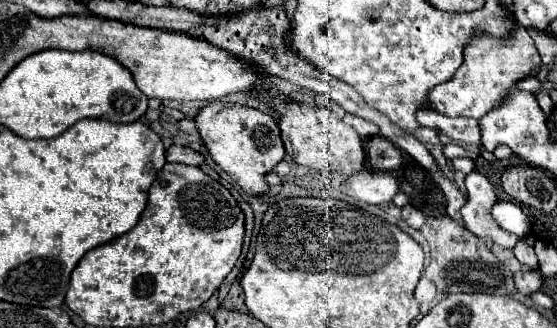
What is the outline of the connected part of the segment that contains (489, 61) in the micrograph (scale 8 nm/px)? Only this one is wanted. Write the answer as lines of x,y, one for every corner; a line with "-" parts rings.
514,24
514,30
508,34
508,38
496,38
486,32
474,32
472,40
464,46
464,62
456,70
456,74
432,88
428,94
428,104
432,110
446,114
446,116
466,116
480,120
486,112
494,108
494,98
500,98
516,84
516,80
522,80
530,76
534,66
541,64
540,54
536,52
536,44
528,30

